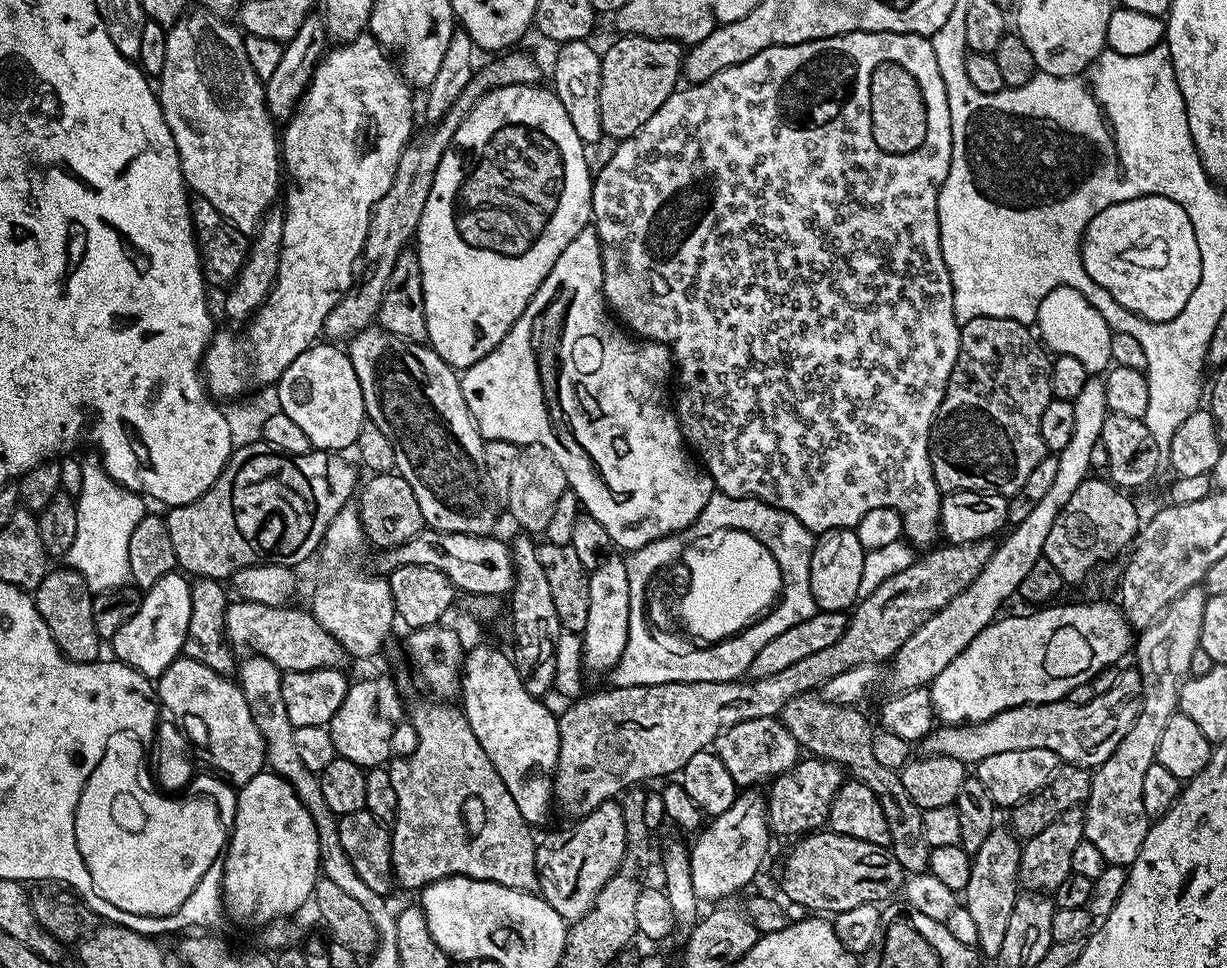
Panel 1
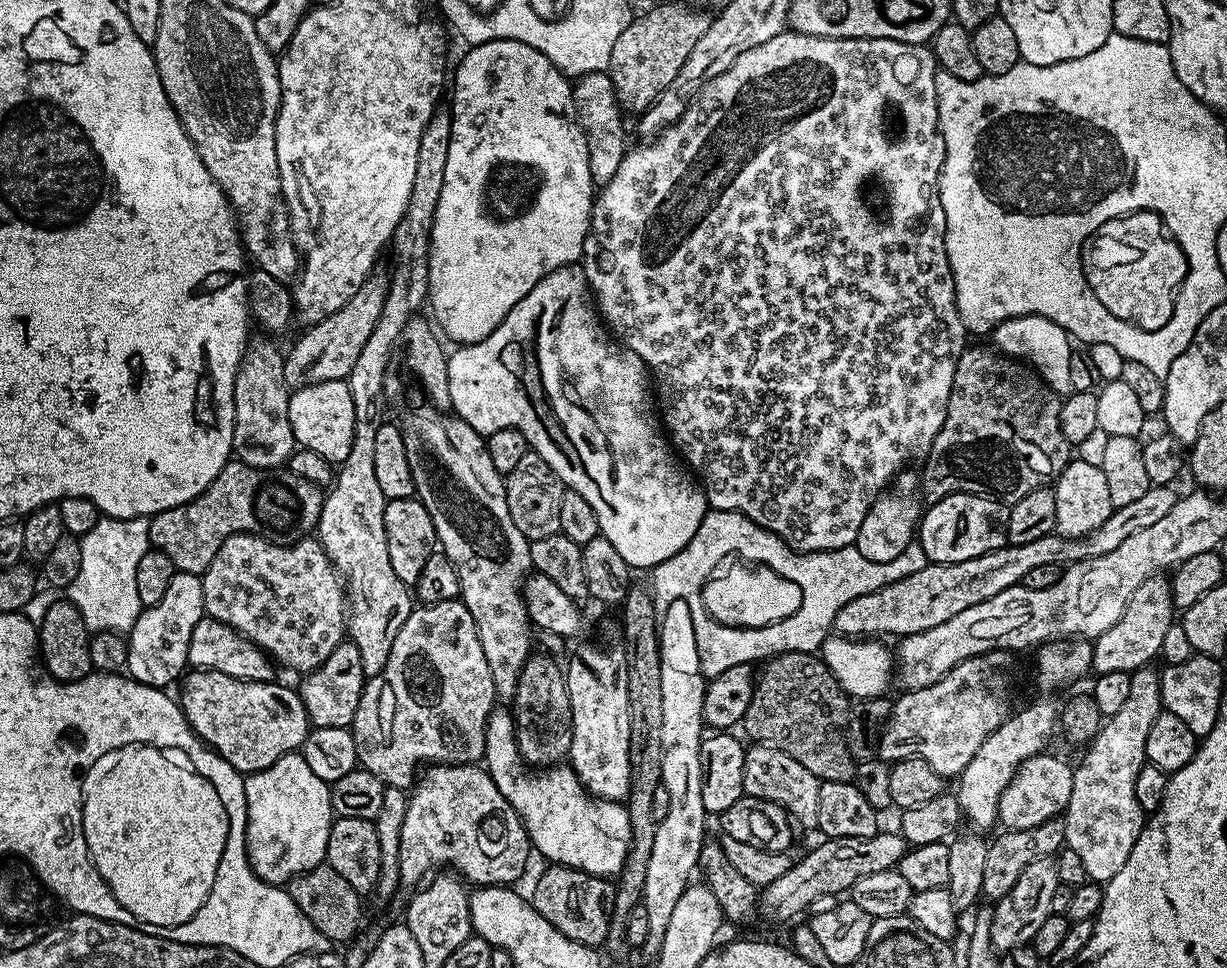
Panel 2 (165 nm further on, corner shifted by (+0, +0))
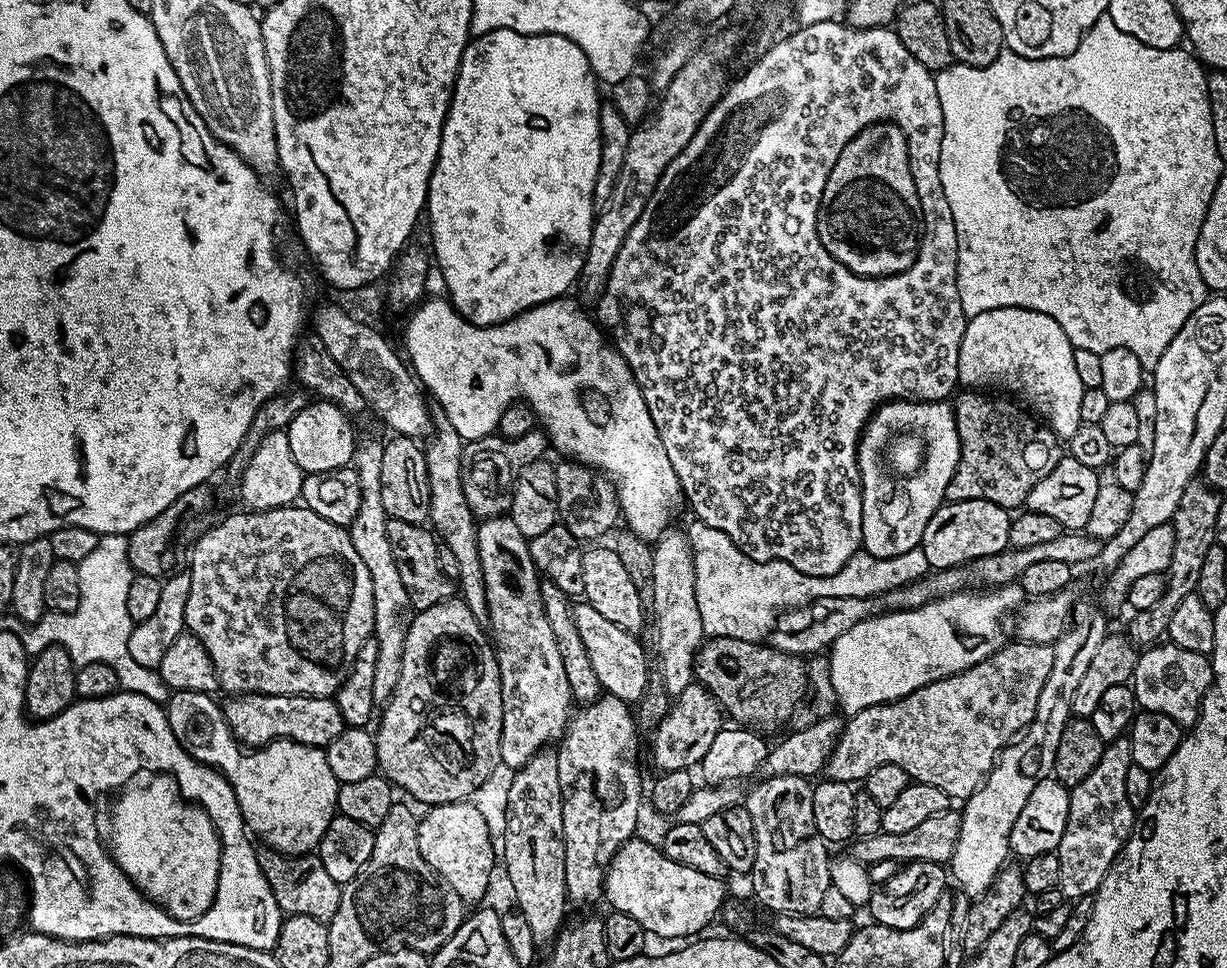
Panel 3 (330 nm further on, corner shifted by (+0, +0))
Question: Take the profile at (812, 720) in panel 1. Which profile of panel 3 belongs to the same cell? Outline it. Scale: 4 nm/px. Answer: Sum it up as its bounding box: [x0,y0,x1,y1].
[695,636,808,730]

